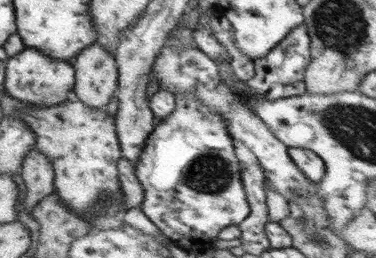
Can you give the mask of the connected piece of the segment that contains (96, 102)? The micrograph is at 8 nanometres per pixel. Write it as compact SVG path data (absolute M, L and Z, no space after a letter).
M93 43L89 47L85 47L79 55L76 55L72 60L72 65L75 69L76 81L73 92L77 100L95 110L106 108L118 91L119 85L118 67L114 53L107 53L103 47Z

